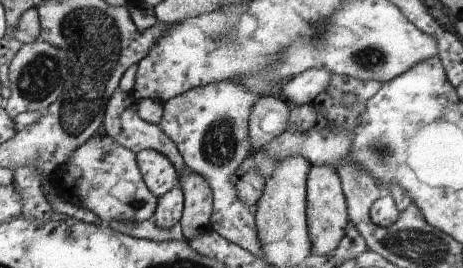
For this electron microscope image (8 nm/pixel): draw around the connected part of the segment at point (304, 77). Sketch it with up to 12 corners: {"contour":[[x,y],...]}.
{"contour":[[307,70],[284,83],[282,100],[313,103],[334,73]]}

